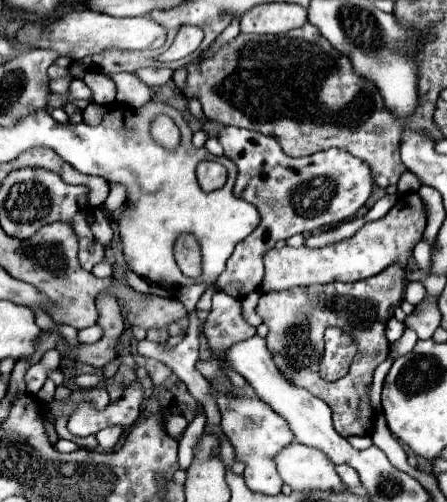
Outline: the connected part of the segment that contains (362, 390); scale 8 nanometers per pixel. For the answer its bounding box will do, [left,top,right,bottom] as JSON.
[257,264,407,436]

